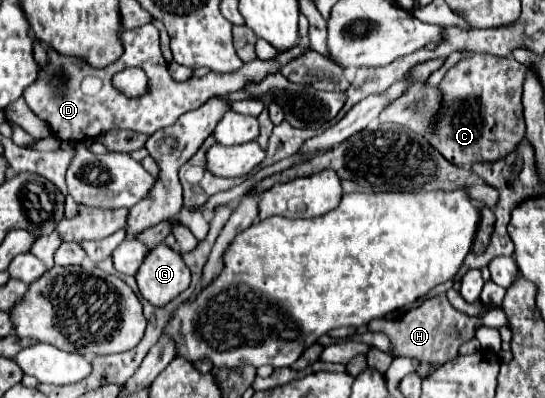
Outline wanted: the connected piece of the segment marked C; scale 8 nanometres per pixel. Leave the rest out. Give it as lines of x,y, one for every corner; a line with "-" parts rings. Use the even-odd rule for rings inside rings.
469,55
447,71
439,89
443,91
443,113
439,129
429,143
453,165
495,161
505,157
525,137
521,87
527,67
511,57

